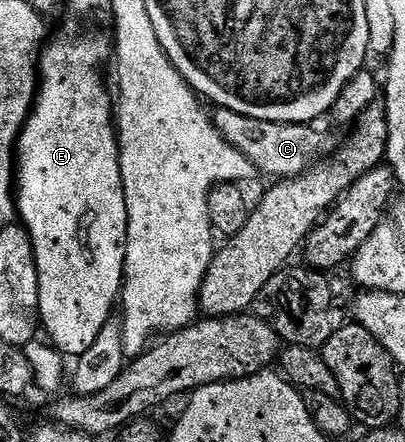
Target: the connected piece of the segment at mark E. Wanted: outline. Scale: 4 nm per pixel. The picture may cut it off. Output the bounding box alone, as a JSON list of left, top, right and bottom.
[17,32,127,358]

